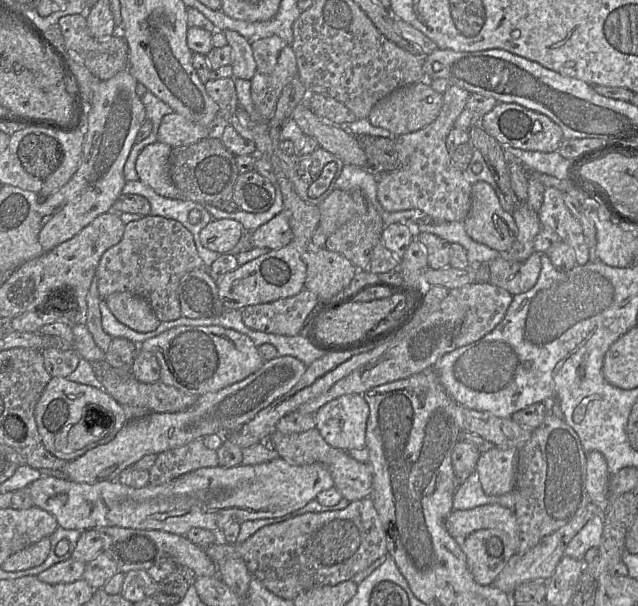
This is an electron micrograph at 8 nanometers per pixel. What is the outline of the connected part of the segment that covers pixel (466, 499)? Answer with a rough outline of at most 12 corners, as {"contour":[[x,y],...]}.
{"contour":[[476,471],[459,486],[453,509],[499,504],[514,510],[513,492],[488,495]]}

